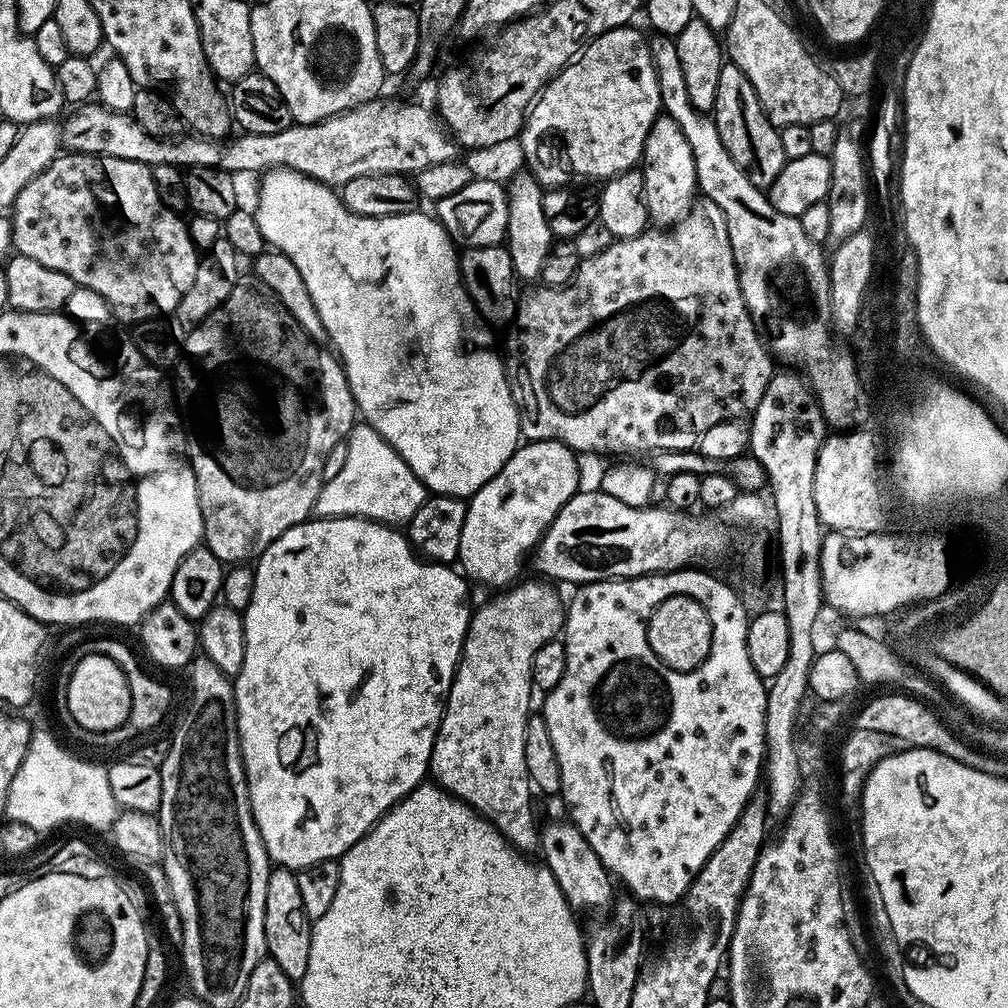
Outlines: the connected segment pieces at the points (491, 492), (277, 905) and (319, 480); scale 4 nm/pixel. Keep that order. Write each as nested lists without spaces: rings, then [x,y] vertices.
[[[530,440],[521,443],[515,454],[506,462],[506,466],[502,466],[502,470],[498,470],[498,474],[494,478],[490,478],[490,482],[486,482],[486,486],[482,486],[471,496],[467,501],[466,522],[462,525],[462,542],[458,557],[459,567],[469,581],[475,582],[477,580],[480,584],[489,584],[490,587],[496,588],[492,590],[504,590],[521,579],[520,571],[523,570],[524,564],[526,568],[526,561],[529,559],[530,553],[535,549],[536,543],[544,537],[544,531],[548,529],[550,522],[554,522],[558,510],[562,510],[562,506],[566,506],[566,502],[570,502],[574,493],[581,491],[580,464],[576,460],[579,460],[577,453],[564,445],[561,440]]]
[[[273,867],[266,882],[266,914],[264,929],[266,930],[267,955],[290,978],[298,982],[306,974],[306,966],[310,966],[310,942],[312,941],[313,921],[309,920],[306,910],[302,910],[302,897],[298,891],[296,872],[290,868]]]
[[[237,282],[234,290],[230,290],[226,302],[218,305],[201,324],[197,324],[187,333],[182,344],[182,359],[175,369],[177,372],[174,396],[178,401],[179,419],[180,416],[184,419],[184,432],[188,435],[186,460],[196,479],[198,502],[202,510],[202,526],[204,527],[202,544],[203,547],[209,548],[214,558],[218,558],[225,566],[255,561],[279,536],[286,534],[286,530],[304,523],[313,515],[316,499],[325,481],[326,454],[330,454],[334,446],[347,441],[348,432],[358,420],[356,400],[352,397],[343,364],[331,351],[323,352],[320,349],[323,347],[302,331],[298,322],[294,322],[294,318],[284,309],[282,302],[276,299],[263,284],[251,283]]]

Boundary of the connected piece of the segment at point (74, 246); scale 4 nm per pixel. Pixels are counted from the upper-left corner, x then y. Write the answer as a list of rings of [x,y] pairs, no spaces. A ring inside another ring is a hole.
[[[85,152],[61,154],[42,174],[22,186],[22,194],[18,194],[12,205],[10,219],[12,246],[19,255],[34,258],[34,262],[66,274],[77,286],[102,294],[111,315],[125,320],[128,326],[175,313],[198,270],[200,256],[188,233],[185,217],[162,204],[155,190],[152,169],[142,162],[91,156]]]

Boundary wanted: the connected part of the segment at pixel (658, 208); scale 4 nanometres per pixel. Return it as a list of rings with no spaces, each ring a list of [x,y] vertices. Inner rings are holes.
[[[663,114],[657,116],[650,134],[646,134],[642,157],[644,173],[644,201],[648,207],[648,219],[653,225],[665,228],[683,218],[691,210],[698,196],[694,153],[690,151],[690,142],[682,134],[678,122]]]

